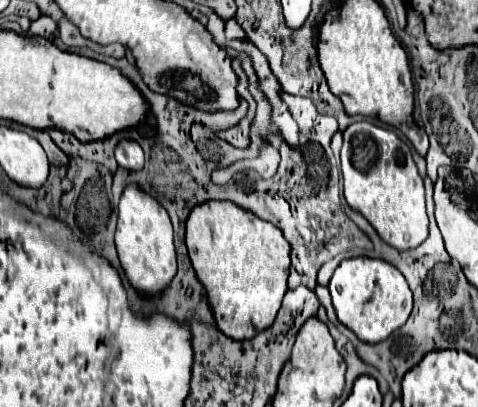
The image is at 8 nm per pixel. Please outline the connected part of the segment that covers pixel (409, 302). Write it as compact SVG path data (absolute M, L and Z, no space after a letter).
M349 258L343 260L329 282L337 318L363 342L381 342L391 332L401 328L413 306L413 294L405 276L389 262L377 258Z

